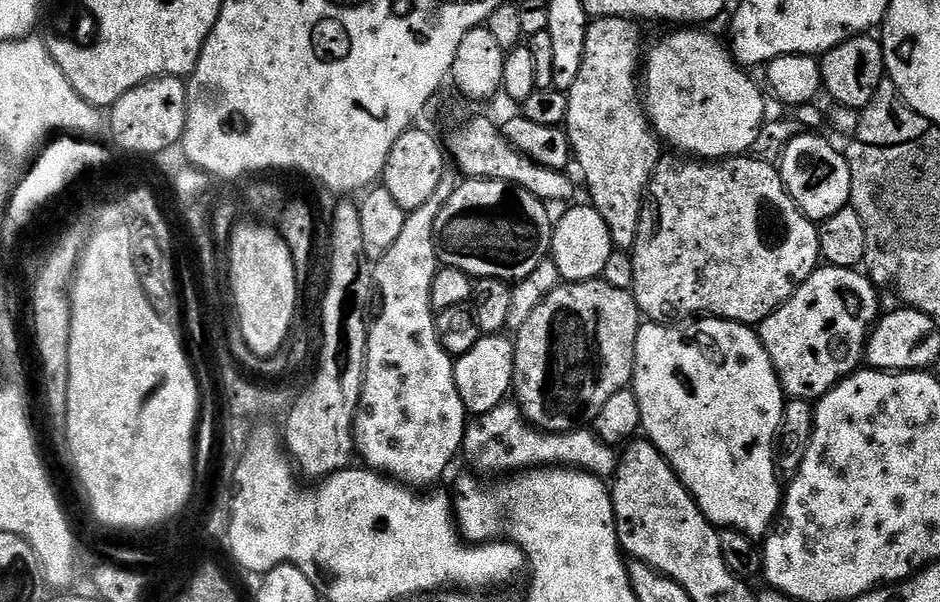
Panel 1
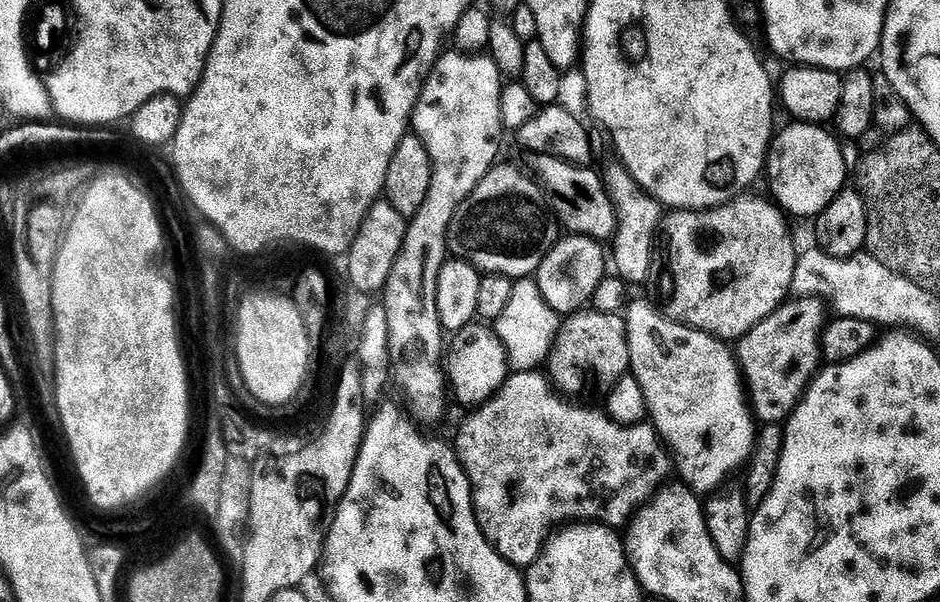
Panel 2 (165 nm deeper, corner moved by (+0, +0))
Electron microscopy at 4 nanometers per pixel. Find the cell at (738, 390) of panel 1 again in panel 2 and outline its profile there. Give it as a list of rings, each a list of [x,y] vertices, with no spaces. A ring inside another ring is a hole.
[[[629,299],[626,304],[626,323],[628,326],[628,354],[630,366],[634,375],[640,379],[644,387],[645,397],[656,407],[656,416],[664,423],[665,428],[670,432],[670,436],[676,443],[676,452],[692,468],[736,468],[745,463],[752,455],[752,447],[756,444],[756,433],[758,431],[757,421],[754,419],[752,410],[747,399],[744,381],[740,374],[740,366],[736,362],[733,349],[718,336],[711,336],[710,333],[702,331],[700,328],[692,328],[685,324],[683,320],[675,320],[668,315],[663,307],[651,304],[648,300]]]

